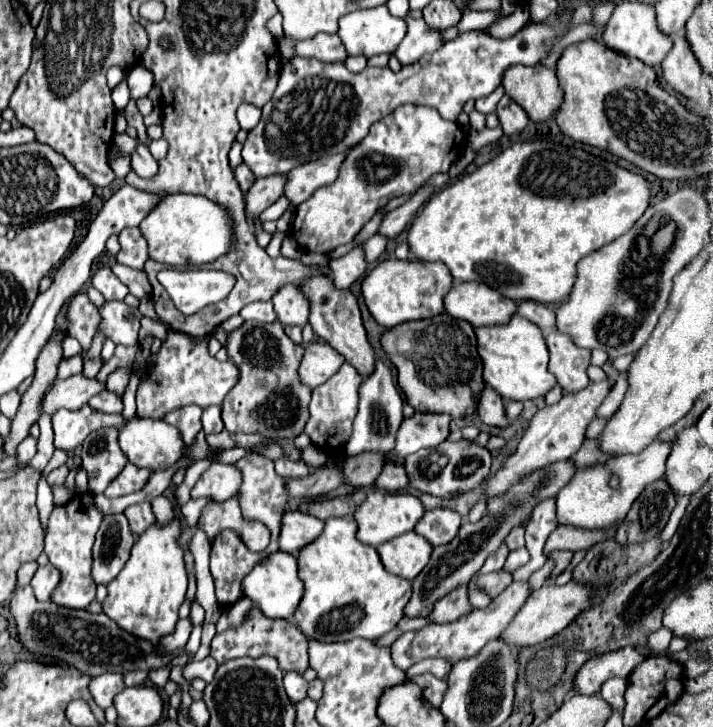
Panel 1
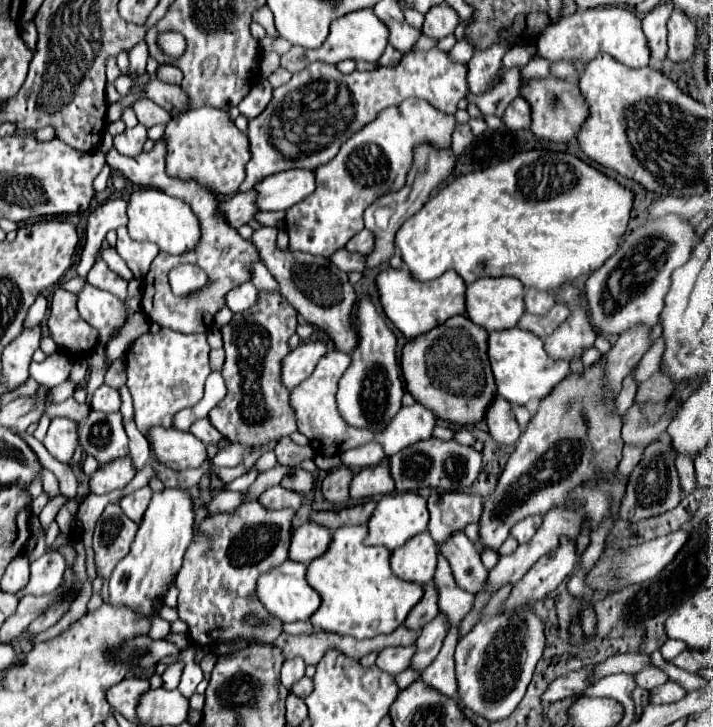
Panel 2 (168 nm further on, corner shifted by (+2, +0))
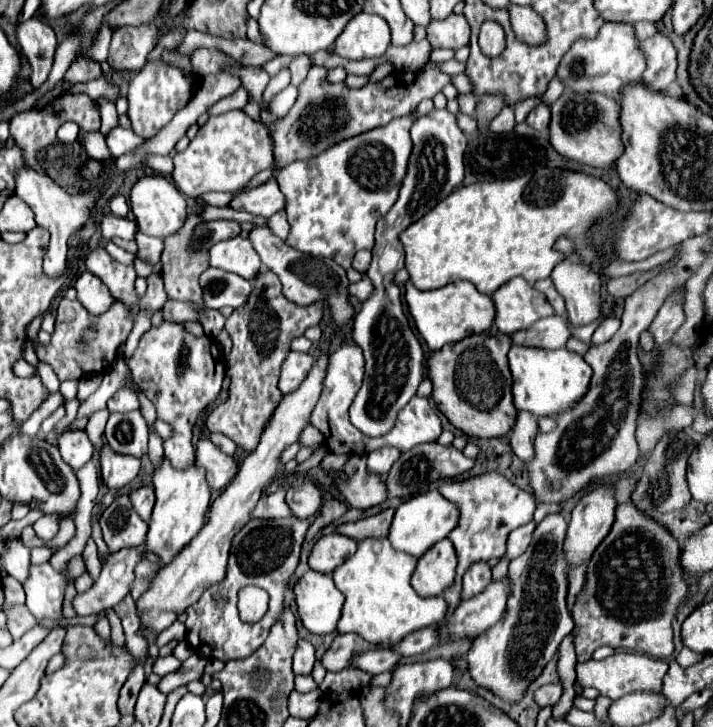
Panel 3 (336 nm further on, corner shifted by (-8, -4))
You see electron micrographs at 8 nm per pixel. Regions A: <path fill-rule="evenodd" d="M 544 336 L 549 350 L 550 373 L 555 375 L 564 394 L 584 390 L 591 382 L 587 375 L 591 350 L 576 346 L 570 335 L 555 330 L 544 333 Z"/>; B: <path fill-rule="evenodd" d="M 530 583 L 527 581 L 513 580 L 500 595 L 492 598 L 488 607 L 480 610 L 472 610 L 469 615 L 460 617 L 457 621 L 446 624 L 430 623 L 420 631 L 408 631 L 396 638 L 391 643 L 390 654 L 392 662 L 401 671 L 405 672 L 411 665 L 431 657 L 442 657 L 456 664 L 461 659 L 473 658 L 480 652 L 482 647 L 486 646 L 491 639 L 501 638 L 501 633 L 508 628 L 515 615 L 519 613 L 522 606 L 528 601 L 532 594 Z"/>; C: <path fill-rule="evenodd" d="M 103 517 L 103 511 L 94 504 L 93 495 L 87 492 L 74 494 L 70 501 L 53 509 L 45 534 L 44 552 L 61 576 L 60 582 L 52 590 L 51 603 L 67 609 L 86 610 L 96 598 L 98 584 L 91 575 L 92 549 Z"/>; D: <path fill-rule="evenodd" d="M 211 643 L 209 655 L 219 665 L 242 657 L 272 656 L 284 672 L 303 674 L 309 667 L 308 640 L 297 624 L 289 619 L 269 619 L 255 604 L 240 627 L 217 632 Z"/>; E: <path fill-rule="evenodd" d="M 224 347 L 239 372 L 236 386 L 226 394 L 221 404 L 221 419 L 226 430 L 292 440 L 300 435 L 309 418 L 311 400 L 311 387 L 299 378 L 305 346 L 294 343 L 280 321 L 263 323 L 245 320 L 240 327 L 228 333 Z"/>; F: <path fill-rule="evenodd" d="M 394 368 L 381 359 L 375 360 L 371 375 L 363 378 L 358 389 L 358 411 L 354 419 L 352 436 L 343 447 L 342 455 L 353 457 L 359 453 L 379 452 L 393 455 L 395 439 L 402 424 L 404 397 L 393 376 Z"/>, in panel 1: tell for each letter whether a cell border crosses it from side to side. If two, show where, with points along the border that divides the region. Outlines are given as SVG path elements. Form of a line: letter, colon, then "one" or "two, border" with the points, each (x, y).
A: one
B: one
C: one
D: one
E: one
F: one

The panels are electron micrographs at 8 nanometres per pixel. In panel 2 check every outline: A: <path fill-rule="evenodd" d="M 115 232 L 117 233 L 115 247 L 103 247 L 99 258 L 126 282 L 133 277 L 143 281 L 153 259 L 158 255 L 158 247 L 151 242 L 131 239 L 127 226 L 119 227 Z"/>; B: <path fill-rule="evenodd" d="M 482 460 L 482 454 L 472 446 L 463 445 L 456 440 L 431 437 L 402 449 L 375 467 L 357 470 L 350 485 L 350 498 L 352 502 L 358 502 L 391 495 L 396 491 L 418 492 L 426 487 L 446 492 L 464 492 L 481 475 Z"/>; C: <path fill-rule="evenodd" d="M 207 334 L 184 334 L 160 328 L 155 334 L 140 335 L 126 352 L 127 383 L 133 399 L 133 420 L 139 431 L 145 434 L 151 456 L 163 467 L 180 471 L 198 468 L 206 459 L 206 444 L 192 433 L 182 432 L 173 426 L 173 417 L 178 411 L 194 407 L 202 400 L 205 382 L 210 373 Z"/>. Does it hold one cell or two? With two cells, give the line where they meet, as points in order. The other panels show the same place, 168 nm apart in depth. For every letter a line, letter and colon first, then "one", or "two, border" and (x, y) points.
A: two, border (115, 247), (115, 251), (133, 276)
B: two, border (387, 459), (389, 473), (396, 490)
C: two, border (172, 426), (153, 425), (144, 433)

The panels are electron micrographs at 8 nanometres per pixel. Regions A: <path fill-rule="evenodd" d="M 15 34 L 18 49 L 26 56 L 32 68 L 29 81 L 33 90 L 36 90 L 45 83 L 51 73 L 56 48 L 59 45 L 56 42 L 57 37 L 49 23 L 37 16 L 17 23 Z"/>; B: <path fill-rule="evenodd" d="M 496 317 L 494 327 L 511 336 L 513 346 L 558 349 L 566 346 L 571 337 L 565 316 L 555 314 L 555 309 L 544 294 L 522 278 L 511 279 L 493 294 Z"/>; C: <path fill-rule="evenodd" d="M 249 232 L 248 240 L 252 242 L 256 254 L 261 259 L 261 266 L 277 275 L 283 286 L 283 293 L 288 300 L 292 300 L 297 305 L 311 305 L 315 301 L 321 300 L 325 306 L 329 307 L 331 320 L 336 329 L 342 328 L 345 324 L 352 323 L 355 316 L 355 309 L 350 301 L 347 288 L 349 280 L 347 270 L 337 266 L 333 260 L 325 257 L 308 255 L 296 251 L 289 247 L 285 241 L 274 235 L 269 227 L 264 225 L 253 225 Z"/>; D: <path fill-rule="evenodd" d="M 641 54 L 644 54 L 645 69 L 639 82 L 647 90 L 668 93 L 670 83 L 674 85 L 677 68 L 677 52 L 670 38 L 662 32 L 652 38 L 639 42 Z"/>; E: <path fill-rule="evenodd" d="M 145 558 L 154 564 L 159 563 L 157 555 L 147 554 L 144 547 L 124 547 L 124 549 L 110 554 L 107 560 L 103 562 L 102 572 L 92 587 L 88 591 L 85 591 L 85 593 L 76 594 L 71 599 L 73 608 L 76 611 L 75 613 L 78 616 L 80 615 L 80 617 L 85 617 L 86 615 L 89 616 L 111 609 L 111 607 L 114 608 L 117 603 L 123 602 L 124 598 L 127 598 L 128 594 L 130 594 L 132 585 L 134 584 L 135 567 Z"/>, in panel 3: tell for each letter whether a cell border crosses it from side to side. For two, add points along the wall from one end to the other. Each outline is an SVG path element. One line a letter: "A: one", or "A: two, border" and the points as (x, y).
A: one
B: two, border (554, 314), (540, 318), (526, 328), (517, 330), (510, 335)
C: one
D: one
E: one

